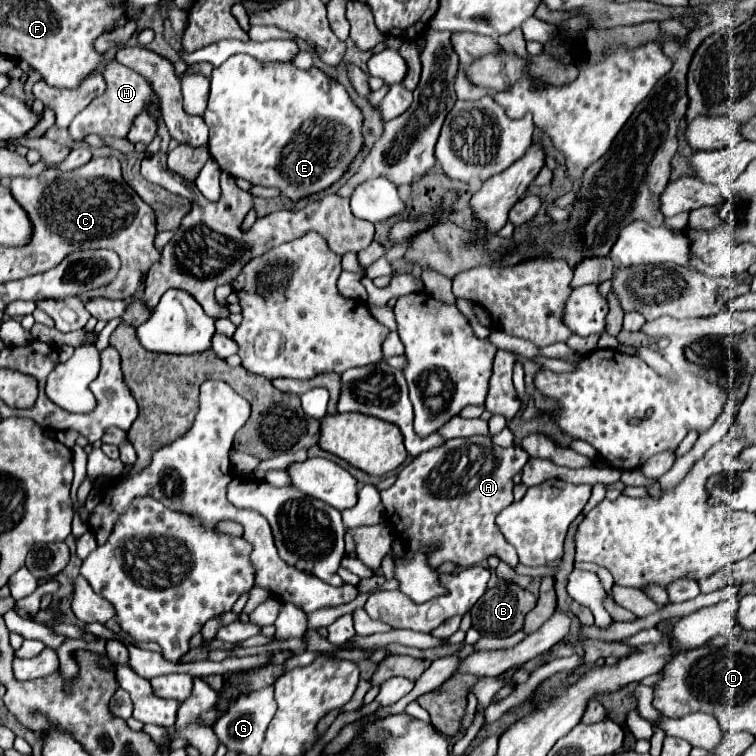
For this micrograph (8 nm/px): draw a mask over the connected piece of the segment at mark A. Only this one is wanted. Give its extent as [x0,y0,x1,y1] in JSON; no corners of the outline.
[380,435,524,567]

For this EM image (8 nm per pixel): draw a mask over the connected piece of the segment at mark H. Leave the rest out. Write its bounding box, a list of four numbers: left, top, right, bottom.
[68,59,160,143]

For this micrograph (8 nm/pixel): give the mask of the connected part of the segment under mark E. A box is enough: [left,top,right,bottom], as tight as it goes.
[202,53,364,201]

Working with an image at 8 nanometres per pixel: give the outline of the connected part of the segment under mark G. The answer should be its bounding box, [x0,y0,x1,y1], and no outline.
[214,685,276,755]

